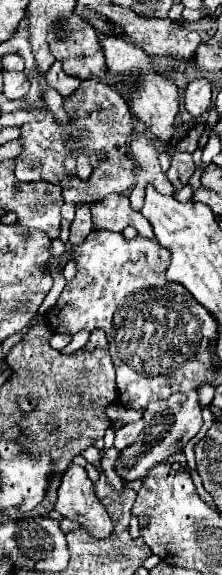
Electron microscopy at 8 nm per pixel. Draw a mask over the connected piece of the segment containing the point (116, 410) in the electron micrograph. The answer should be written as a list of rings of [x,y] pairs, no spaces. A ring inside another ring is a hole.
[[[111,404],[106,411],[110,422],[109,427],[111,427],[113,421],[117,420],[121,420],[124,424],[138,421],[143,417],[144,412],[145,409],[133,410],[126,408],[123,405],[118,407],[115,404]]]

